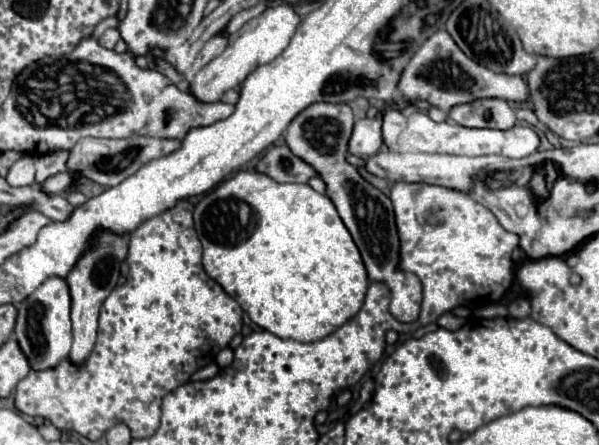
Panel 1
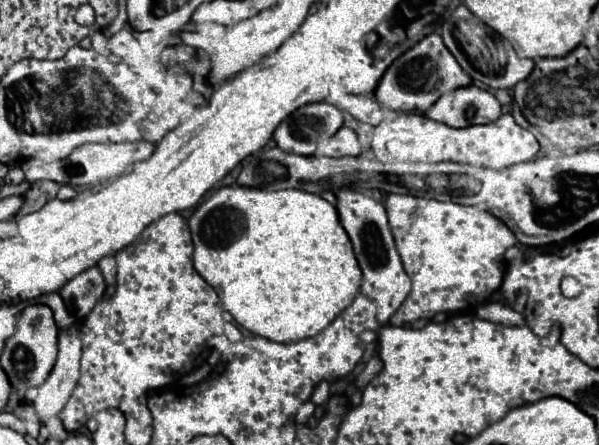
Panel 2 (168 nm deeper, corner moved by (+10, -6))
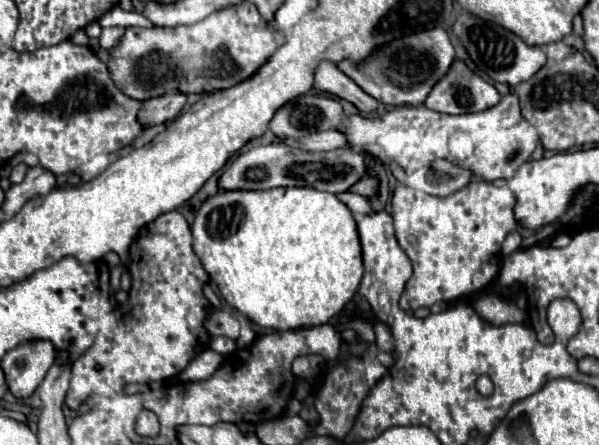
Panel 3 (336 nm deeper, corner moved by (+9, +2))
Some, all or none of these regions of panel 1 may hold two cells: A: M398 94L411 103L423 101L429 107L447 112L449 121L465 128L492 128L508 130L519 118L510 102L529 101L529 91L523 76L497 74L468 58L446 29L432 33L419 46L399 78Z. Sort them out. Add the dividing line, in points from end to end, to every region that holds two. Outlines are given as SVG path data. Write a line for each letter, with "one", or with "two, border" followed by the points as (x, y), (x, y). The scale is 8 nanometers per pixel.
A: two, border (508, 103), (502, 97), (481, 97), (457, 103), (447, 112)

